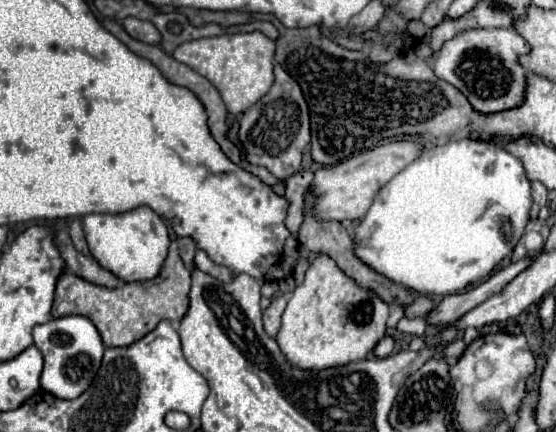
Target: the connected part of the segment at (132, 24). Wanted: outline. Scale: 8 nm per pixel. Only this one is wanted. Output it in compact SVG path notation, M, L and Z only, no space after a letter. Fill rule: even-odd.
M125 18L123 20L123 28L135 40L141 40L145 44L161 44L161 34L159 34L159 30L151 22L137 20L137 18Z

